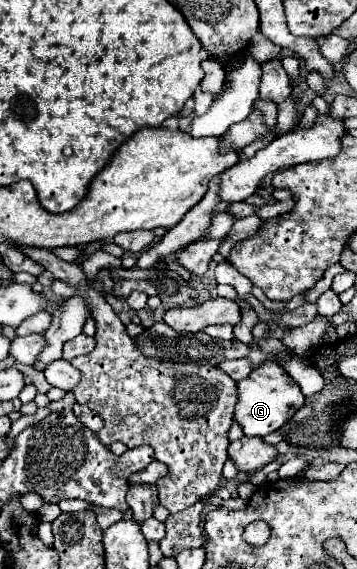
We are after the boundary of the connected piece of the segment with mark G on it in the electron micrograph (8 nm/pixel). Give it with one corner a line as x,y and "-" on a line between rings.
263,362
261,366
255,366
247,378
237,382
237,396
235,422
243,428
245,436
265,436
281,428
305,404
299,384
277,362

